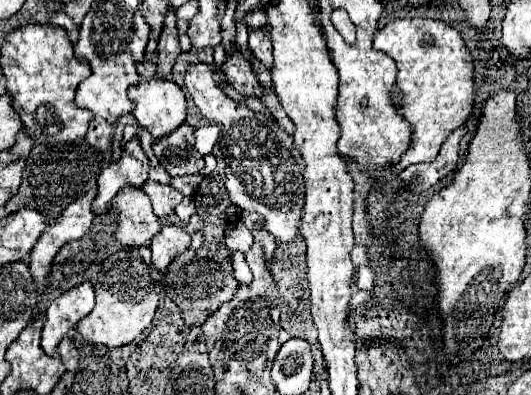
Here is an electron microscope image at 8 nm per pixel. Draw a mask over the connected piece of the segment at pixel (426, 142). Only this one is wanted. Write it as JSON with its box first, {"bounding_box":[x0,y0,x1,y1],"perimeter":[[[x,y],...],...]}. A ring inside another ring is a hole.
{"bounding_box":[374,18,476,174],"perimeter":[[[416,18],[416,20],[392,20],[380,32],[376,32],[374,48],[386,52],[398,66],[394,100],[396,100],[400,112],[412,124],[412,130],[414,130],[410,150],[402,156],[402,160],[396,166],[392,166],[392,170],[398,174],[410,164],[432,162],[438,156],[444,140],[458,126],[462,126],[470,118],[472,108],[474,108],[474,94],[476,94],[476,88],[474,88],[474,60],[472,60],[466,44],[464,44],[460,32],[446,26],[440,20],[420,20],[420,18]]]}

